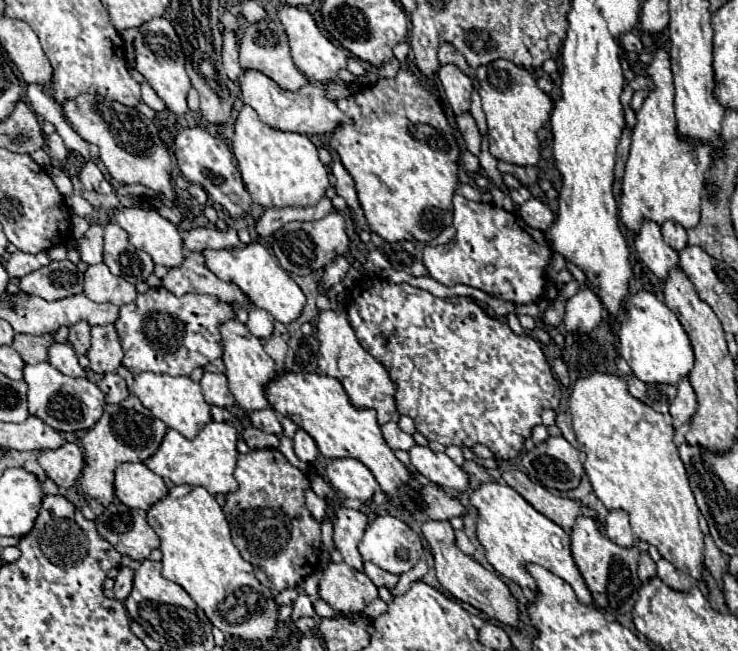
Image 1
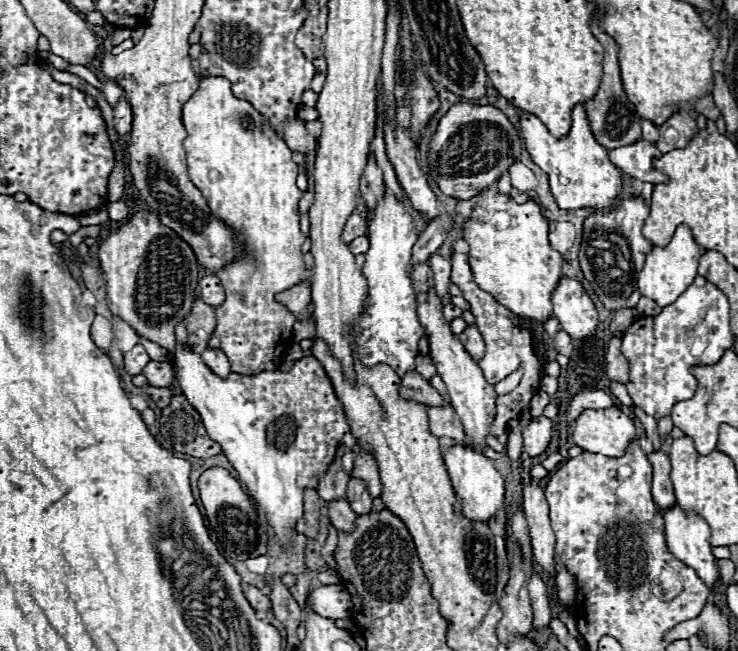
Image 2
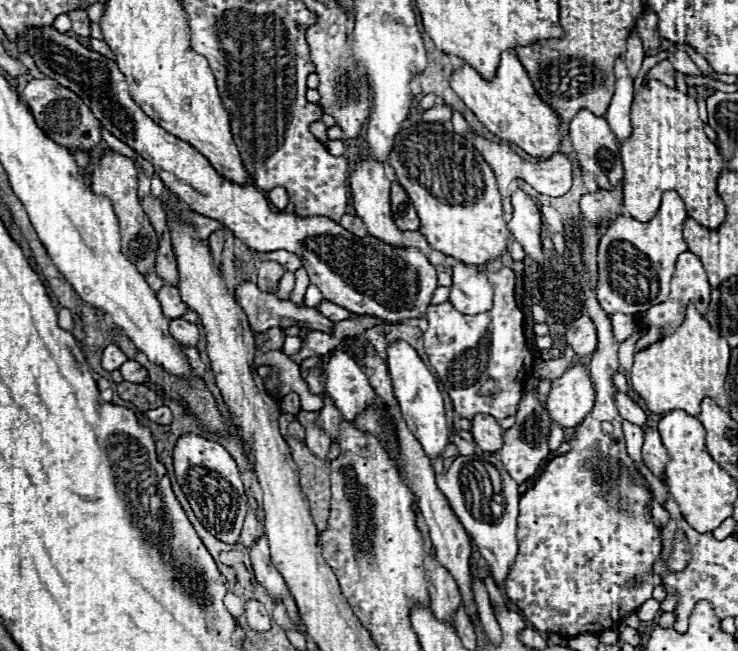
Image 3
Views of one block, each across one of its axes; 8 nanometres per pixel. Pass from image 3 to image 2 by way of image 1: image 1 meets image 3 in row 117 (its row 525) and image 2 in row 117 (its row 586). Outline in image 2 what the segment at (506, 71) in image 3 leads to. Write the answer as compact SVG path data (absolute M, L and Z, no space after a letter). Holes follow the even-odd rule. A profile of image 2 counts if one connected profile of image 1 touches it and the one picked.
M582 104L572 110L572 128L568 136L560 140L556 140L548 128L532 114L522 112L520 126L522 136L526 138L526 148L532 160L548 174L552 194L562 210L608 210L616 204L618 196L622 194L622 172L608 160L608 150L596 142Z

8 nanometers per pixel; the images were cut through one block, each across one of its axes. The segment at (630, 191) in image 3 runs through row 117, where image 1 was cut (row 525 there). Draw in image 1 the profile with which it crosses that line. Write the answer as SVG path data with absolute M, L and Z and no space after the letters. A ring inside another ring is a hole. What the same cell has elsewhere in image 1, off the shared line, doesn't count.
M592 372L592 376L576 378L570 398L568 410L572 414L572 426L578 440L578 450L582 454L584 472L592 484L594 494L606 504L608 510L626 510L630 514L630 524L634 534L640 540L656 546L660 556L674 566L680 566L682 572L698 578L702 574L704 558L704 534L698 528L698 506L694 494L688 484L686 468L678 456L678 448L672 442L674 428L666 416L652 410L648 404L636 400L626 390L626 380L608 372Z

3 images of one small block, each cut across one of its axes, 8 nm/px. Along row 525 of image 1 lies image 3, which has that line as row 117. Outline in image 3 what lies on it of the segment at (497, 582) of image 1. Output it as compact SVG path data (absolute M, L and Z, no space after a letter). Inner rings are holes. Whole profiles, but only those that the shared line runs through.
M436 104L434 108L426 110L422 118L426 122L446 122L446 120L450 120L450 116L452 116L452 110L448 104Z

